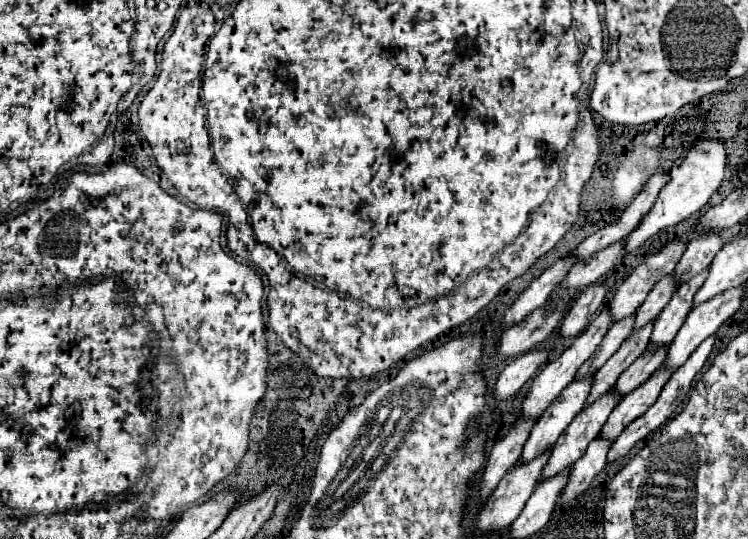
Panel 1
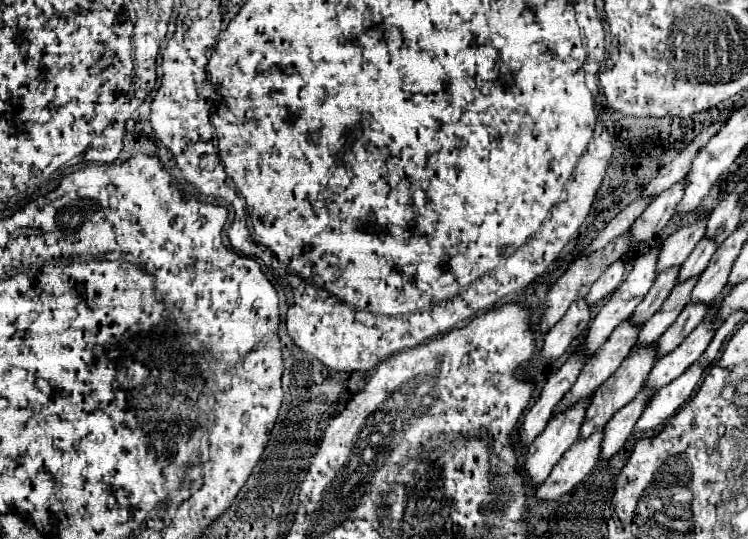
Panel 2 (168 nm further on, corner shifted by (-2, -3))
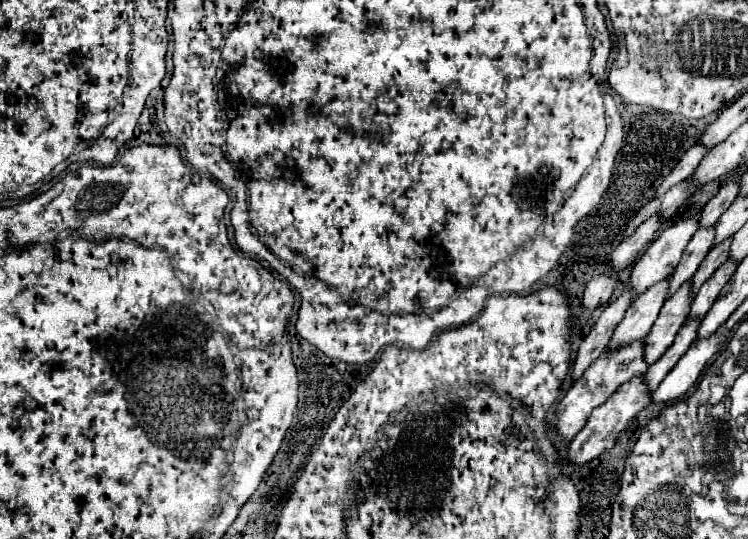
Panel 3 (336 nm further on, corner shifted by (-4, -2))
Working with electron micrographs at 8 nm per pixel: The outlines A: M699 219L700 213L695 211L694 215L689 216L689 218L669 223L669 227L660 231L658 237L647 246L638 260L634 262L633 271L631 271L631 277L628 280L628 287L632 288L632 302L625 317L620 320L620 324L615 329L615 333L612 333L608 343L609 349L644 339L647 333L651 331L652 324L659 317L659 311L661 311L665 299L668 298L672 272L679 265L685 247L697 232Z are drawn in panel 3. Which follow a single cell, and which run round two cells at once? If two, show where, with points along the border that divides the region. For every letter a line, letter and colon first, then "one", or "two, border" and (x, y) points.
A: two, border (670, 275), (653, 283), (645, 291), (632, 299)

